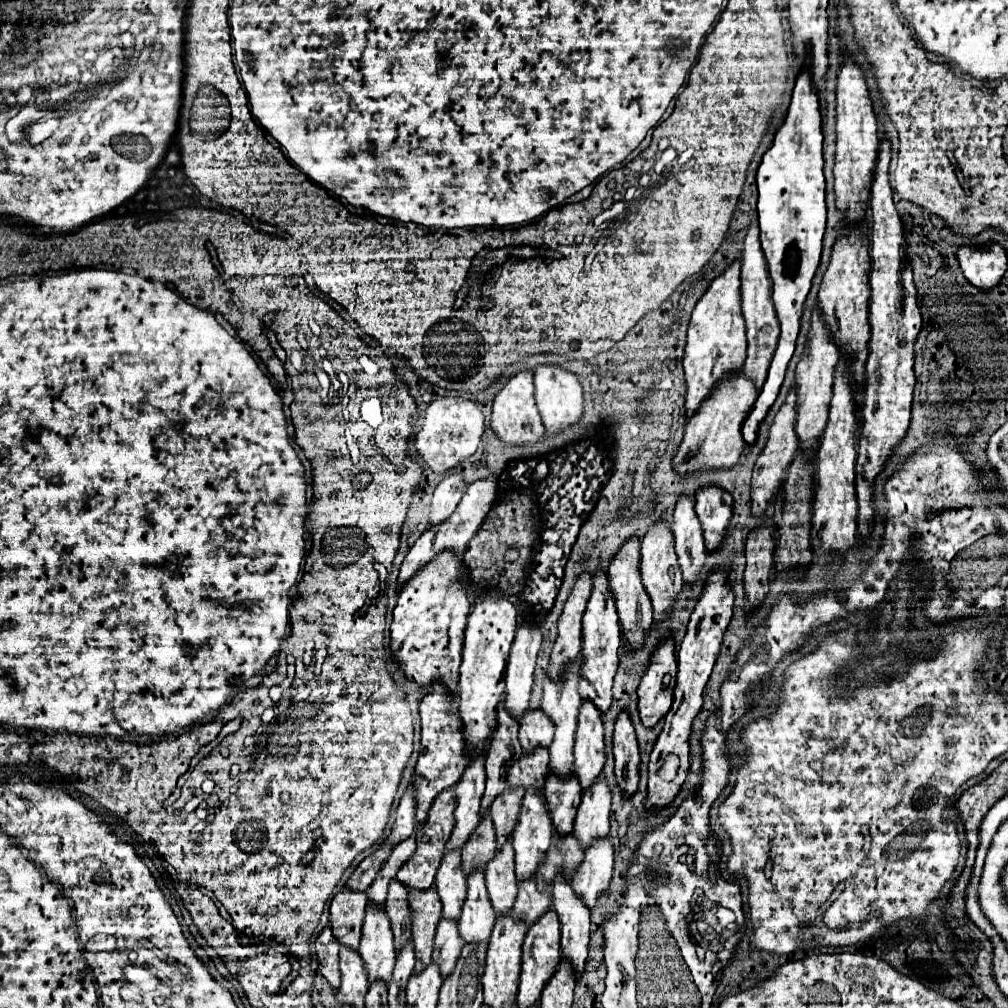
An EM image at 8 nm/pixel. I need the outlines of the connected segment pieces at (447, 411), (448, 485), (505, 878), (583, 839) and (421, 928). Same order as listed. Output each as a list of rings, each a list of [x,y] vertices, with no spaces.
[[[443,397],[443,399],[435,399],[427,407],[423,427],[415,435],[413,443],[415,443],[417,455],[423,457],[425,465],[435,475],[443,475],[449,469],[459,467],[467,457],[471,457],[477,451],[483,431],[485,431],[485,419],[477,403],[465,401],[461,397]]]
[[[447,473],[433,493],[429,527],[445,523],[453,515],[453,511],[457,509],[463,493],[465,493],[465,481],[461,479],[461,475],[459,473]]]
[[[511,839],[501,847],[493,861],[485,869],[485,883],[489,891],[489,901],[497,917],[507,915],[513,909],[517,897],[517,879],[513,875],[513,845]]]
[[[597,779],[597,783],[585,791],[581,805],[575,817],[573,835],[579,839],[581,847],[591,847],[595,839],[603,839],[609,835],[609,813],[611,813],[611,791],[605,779]]]
[[[431,887],[429,891],[411,891],[409,907],[411,907],[411,929],[417,959],[415,971],[423,971],[431,963],[435,929],[441,921],[441,901],[437,899],[437,891],[433,891]]]

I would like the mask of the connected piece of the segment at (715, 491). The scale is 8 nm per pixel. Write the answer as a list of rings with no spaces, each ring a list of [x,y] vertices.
[[[707,487],[695,497],[695,513],[701,521],[705,551],[717,551],[731,527],[733,497],[719,487]]]

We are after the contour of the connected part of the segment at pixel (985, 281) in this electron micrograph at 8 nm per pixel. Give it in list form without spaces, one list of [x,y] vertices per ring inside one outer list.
[[[1001,245],[959,247],[957,251],[965,279],[979,291],[997,287],[1007,271],[1007,255]]]

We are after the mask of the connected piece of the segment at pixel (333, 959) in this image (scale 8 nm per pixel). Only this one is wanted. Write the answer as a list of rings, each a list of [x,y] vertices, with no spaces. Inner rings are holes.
[[[329,927],[321,931],[321,935],[315,941],[315,955],[319,961],[319,973],[329,981],[333,989],[339,987],[341,977],[339,977],[339,943],[333,939]]]

